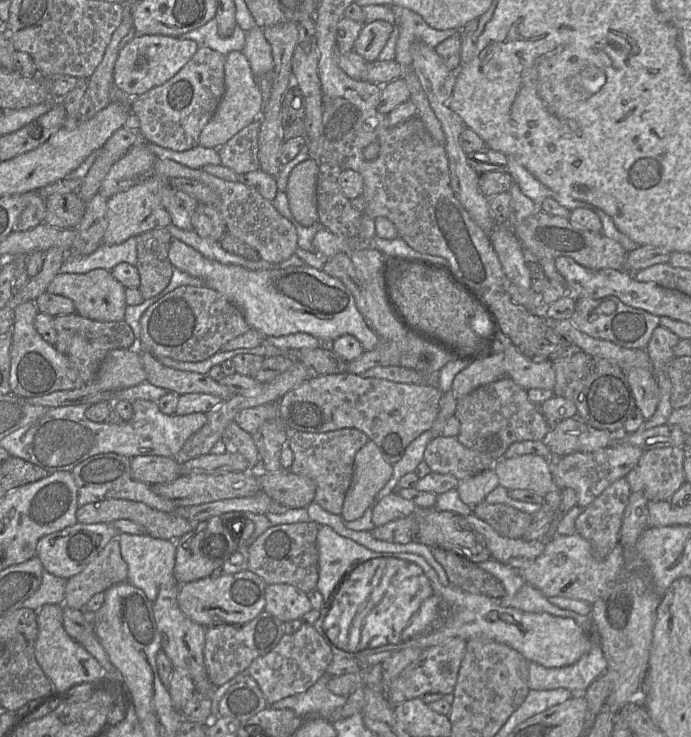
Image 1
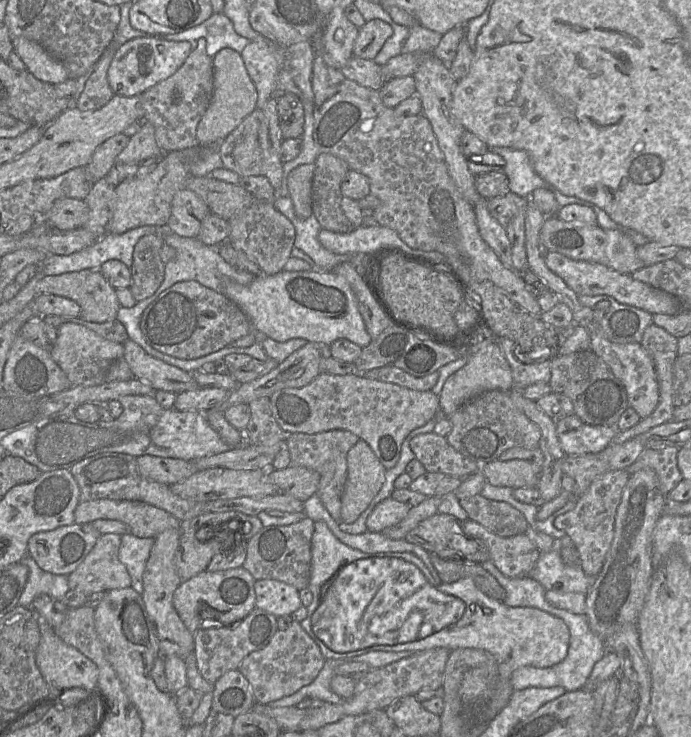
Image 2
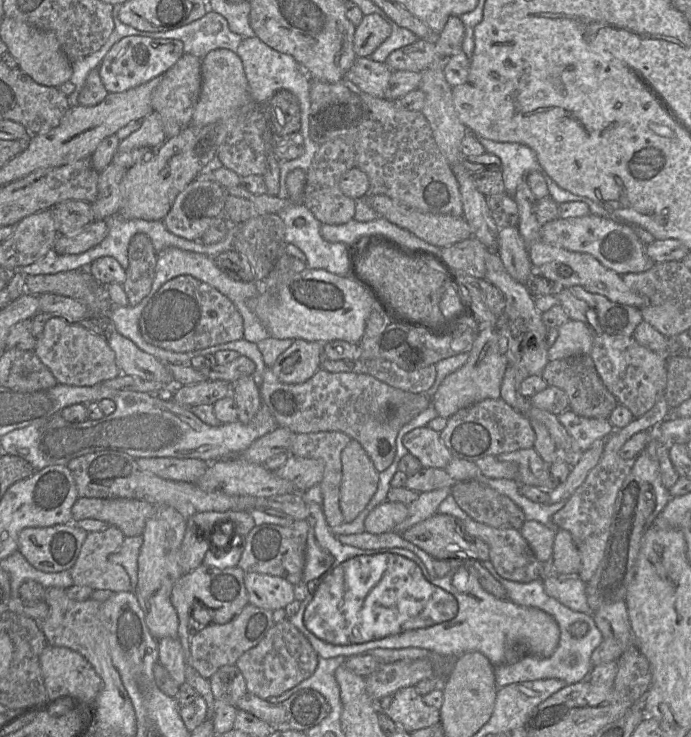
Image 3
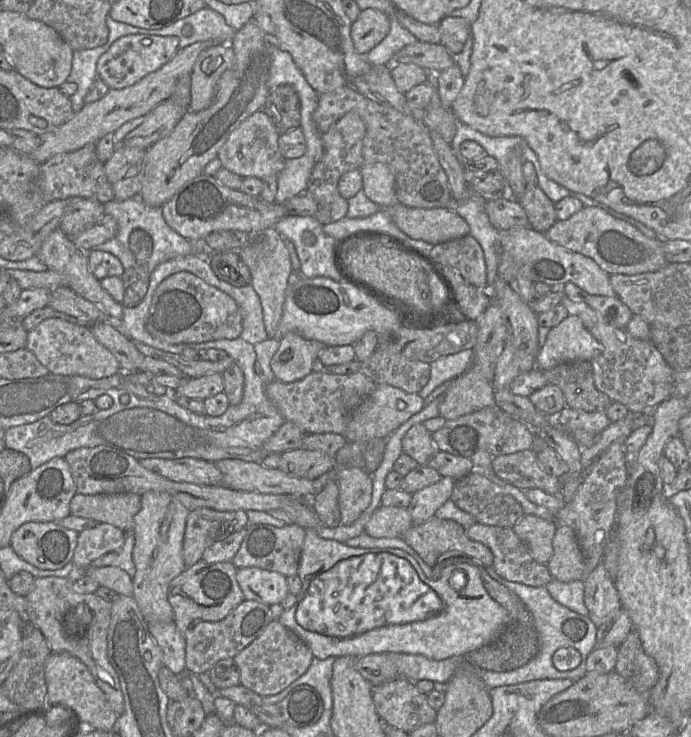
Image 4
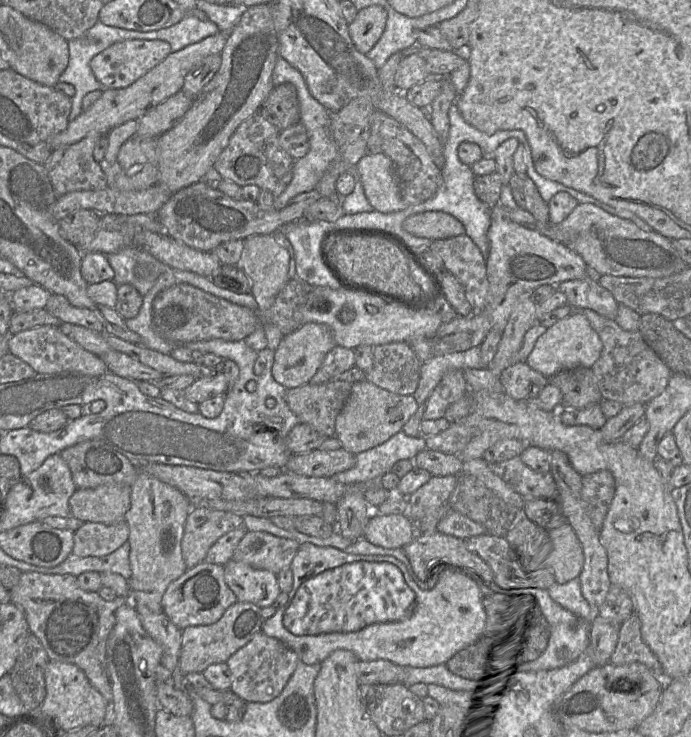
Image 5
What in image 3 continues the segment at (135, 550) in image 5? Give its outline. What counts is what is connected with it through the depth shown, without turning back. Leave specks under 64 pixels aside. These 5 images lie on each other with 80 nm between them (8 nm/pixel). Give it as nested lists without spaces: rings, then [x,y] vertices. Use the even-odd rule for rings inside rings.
[[[156,506],[142,533],[143,543],[138,556],[138,583],[135,595],[143,610],[146,624],[156,639],[178,638],[179,620],[171,603],[174,584],[184,574],[179,564],[179,552],[187,519],[170,506]]]

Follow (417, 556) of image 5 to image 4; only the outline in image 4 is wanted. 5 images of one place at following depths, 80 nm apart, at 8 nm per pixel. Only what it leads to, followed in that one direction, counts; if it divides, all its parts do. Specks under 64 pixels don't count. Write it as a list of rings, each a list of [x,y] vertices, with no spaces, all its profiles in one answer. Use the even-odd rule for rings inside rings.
[[[432,517],[426,522],[413,525],[403,536],[427,564],[435,566],[437,562],[449,562],[447,559],[459,558],[465,562],[479,562],[483,566],[493,566],[493,553],[483,543],[472,540],[466,529],[454,520]]]

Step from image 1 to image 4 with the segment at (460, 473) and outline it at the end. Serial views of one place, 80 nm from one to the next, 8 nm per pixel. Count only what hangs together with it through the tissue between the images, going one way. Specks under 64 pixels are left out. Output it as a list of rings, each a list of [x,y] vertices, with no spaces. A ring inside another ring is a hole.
[[[424,424],[412,426],[402,439],[403,452],[415,459],[419,465],[429,465],[433,456],[438,452],[432,433]]]

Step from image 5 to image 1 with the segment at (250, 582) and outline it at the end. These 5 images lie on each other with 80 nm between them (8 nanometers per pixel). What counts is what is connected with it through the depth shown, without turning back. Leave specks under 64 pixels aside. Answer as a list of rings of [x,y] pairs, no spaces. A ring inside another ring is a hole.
[[[267,584],[264,611],[282,622],[301,619],[312,610],[306,592],[289,584]]]

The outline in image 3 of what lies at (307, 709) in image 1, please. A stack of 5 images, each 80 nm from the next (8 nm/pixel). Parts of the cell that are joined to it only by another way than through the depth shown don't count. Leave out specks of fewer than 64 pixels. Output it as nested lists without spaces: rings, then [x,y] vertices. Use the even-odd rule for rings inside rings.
[[[336,656],[328,659],[319,657],[317,670],[313,679],[305,680],[291,690],[283,694],[271,697],[267,701],[272,704],[279,704],[287,700],[292,694],[300,689],[312,689],[319,692],[326,699],[331,707],[331,713],[335,711],[335,720],[337,711],[341,713],[340,689],[335,678],[336,669],[346,662],[347,658]]]

